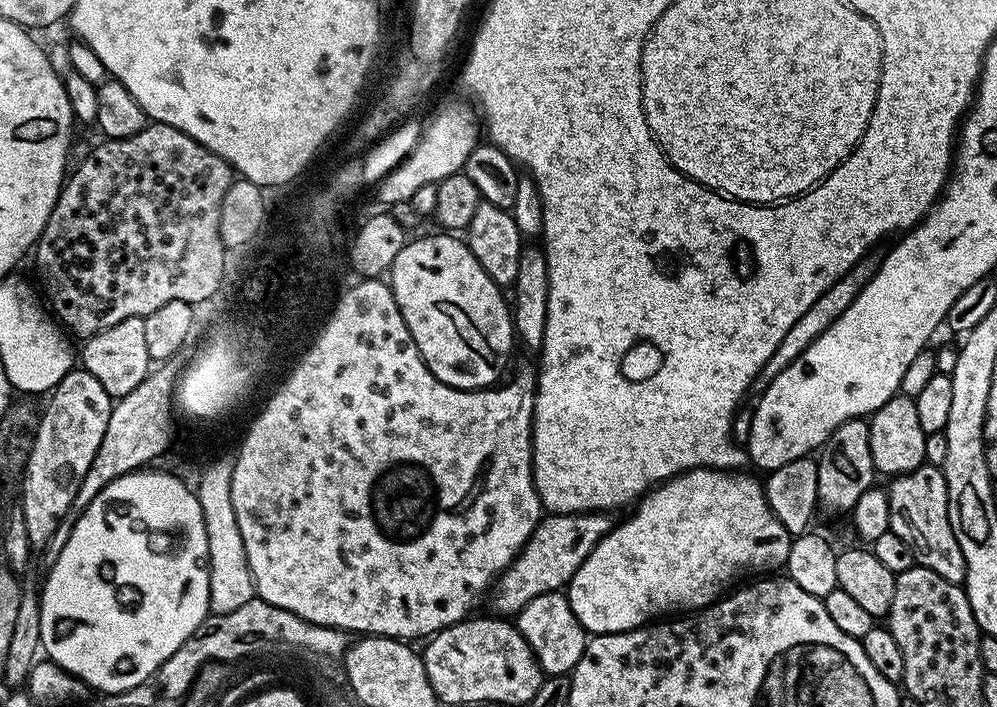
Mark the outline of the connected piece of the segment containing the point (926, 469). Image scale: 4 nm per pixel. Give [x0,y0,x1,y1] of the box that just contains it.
[886,462,966,585]

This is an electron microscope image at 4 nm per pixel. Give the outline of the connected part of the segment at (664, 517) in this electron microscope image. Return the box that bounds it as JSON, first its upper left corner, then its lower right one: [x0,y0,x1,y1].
[566,466,793,633]

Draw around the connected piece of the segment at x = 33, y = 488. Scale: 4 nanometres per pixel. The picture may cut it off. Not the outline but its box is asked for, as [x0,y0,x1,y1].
[22,370,114,550]

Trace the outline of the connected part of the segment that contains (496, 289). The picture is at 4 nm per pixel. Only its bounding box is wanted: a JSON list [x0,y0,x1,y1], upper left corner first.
[390,234,514,390]

